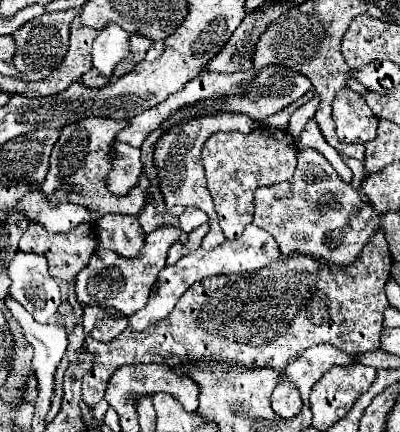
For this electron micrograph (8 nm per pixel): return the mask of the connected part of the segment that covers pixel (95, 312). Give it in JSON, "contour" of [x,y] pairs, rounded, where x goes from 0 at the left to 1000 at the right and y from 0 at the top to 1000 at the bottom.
{"contour":[[[210,711],[210,729],[205,729],[205,748],[210,748],[210,766],[225,771],[235,762],[235,752],[245,752],[250,738],[265,738],[265,729],[285,729],[285,738],[310,734],[300,720],[285,715],[250,715],[250,711]]]}

